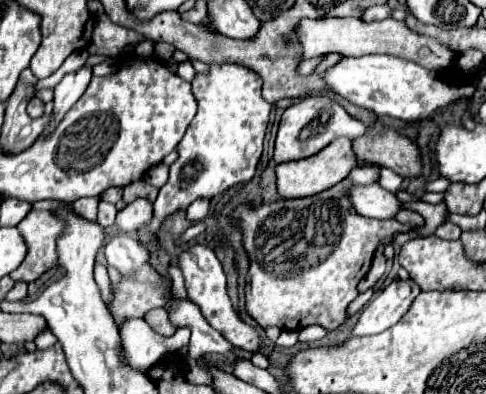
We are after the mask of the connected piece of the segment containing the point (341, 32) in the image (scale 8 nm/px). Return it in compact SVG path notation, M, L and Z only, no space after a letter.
M346 17L346 19L302 19L296 29L298 41L304 49L304 59L320 57L326 53L340 53L344 57L362 57L362 55L378 55L388 53L396 57L406 57L410 61L418 61L426 69L446 69L454 61L454 53L448 45L440 43L438 39L420 35L412 31L406 23L396 19L372 21L366 23L362 19Z

